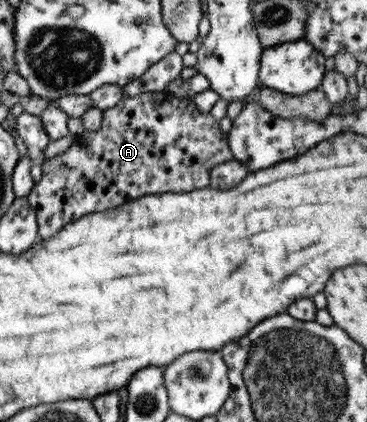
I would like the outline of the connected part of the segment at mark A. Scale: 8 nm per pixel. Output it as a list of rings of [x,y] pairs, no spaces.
[[[145,92],[134,97],[122,98],[113,108],[103,111],[101,127],[96,131],[84,131],[75,136],[73,144],[61,154],[54,156],[52,159],[45,159],[42,164],[41,180],[34,183],[31,192],[28,194],[29,204],[36,210],[36,221],[38,222],[38,233],[40,240],[52,238],[66,224],[81,218],[82,216],[101,212],[109,208],[115,208],[129,201],[140,199],[141,196],[150,194],[161,194],[164,192],[191,192],[210,186],[210,172],[214,166],[231,161],[234,159],[231,147],[229,146],[228,133],[219,129],[219,121],[211,113],[202,113],[193,102],[192,97],[178,96],[175,94],[157,94],[157,92]]]

